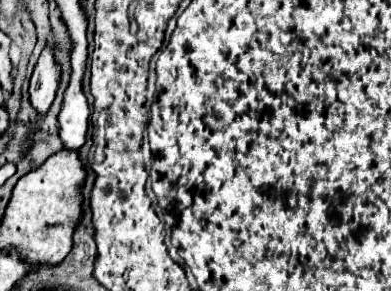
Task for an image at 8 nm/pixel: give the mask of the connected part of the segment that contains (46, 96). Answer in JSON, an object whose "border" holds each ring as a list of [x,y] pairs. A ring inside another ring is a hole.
{"border":[[[51,45],[45,47],[45,51],[41,53],[31,81],[29,81],[29,95],[31,95],[31,105],[37,111],[37,117],[43,119],[45,113],[49,111],[53,99],[55,99],[55,91],[59,85],[59,67],[53,61],[51,55]]]}

